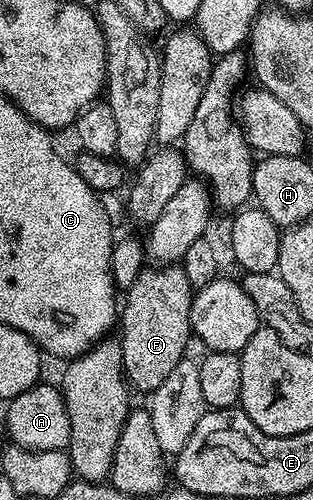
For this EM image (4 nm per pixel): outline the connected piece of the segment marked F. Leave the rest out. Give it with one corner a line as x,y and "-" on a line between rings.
165,263
149,268
153,269
140,270
124,294
119,309
119,340
125,375
128,384
144,395
152,395
159,383
171,375
175,363
186,360
185,348
191,342
189,316
195,292
180,264

